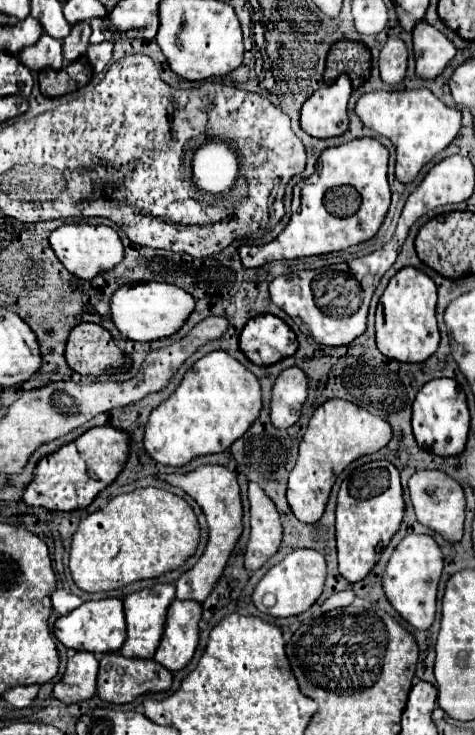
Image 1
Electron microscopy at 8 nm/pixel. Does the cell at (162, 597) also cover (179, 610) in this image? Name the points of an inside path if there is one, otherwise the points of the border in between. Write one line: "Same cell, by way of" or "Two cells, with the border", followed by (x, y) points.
Two cells, with the border (153, 659), (153, 654), (156, 654), (157, 646), (160, 646), (161, 636), (164, 634), (166, 614), (175, 598)

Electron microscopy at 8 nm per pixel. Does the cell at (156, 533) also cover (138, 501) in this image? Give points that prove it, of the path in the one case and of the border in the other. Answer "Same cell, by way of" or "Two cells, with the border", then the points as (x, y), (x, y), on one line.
Same cell, by way of (157, 533)

